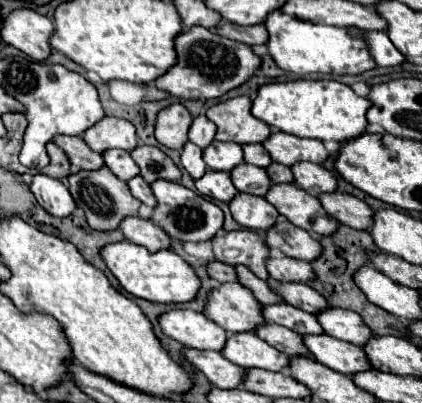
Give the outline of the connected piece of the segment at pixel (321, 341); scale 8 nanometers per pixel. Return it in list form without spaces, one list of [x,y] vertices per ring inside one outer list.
[[[327,334],[303,336],[303,338],[313,358],[335,372],[353,376],[357,372],[365,372],[373,368],[361,346],[353,346],[343,340],[335,340],[333,336],[327,336]]]

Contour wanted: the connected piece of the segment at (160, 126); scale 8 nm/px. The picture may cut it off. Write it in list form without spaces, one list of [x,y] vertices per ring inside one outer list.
[[[173,104],[165,110],[161,110],[157,116],[157,122],[155,122],[157,142],[171,150],[181,150],[185,146],[185,142],[189,140],[187,132],[189,132],[191,122],[193,122],[193,118],[183,104]]]

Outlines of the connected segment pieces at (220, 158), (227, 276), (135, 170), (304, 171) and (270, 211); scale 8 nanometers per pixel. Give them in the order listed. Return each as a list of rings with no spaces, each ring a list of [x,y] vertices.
[[[217,142],[203,150],[203,160],[209,170],[231,172],[235,166],[243,164],[243,148],[239,144],[223,144]]]
[[[209,262],[209,276],[217,282],[237,282],[237,272],[233,266],[223,262]]]
[[[113,150],[113,152],[105,152],[103,158],[105,158],[105,166],[107,166],[117,178],[121,178],[121,180],[125,180],[125,182],[139,174],[139,166],[133,162],[133,158],[131,158],[129,152],[125,154],[125,152]]]
[[[295,164],[295,168],[291,170],[295,174],[295,184],[311,196],[329,194],[337,190],[337,178],[319,164]]]
[[[239,194],[235,196],[235,200],[229,204],[233,218],[249,228],[249,230],[259,230],[265,232],[271,226],[275,226],[279,212],[275,210],[275,206],[271,206],[265,198],[259,196],[247,196],[247,194]]]

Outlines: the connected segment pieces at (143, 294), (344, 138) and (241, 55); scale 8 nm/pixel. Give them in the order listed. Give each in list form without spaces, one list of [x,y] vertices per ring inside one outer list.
[[[117,242],[117,244],[105,246],[101,254],[109,270],[119,280],[119,284],[137,298],[143,298],[149,302],[161,302],[161,304],[185,304],[195,300],[201,288],[201,280],[195,274],[195,270],[171,250],[159,250],[151,254],[143,246],[135,246],[131,242]]]
[[[295,80],[285,84],[265,84],[253,100],[253,116],[263,120],[275,130],[317,140],[349,142],[365,134],[367,110],[371,100],[357,96],[349,86],[335,80]]]
[[[189,28],[181,32],[181,36],[175,38],[175,46],[177,64],[169,68],[169,72],[163,74],[159,80],[155,80],[155,84],[171,96],[185,100],[219,98],[229,90],[245,84],[261,66],[261,58],[251,50],[251,46],[239,44],[205,28]]]

